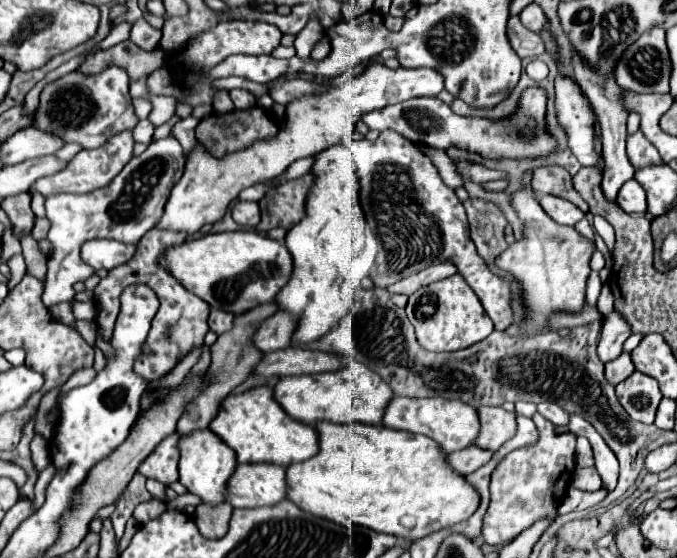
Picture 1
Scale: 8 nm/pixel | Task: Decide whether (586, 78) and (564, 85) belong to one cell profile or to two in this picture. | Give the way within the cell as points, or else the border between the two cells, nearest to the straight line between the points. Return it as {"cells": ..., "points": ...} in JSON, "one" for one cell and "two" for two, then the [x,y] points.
{"cells":"two","points":[[572,76],[581,87],[581,90],[584,91],[586,99],[591,103],[596,119]]}

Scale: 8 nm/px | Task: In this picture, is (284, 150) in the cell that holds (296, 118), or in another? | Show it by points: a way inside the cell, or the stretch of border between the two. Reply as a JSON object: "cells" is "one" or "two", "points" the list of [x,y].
{"cells":"one","points":[[296,146]]}

